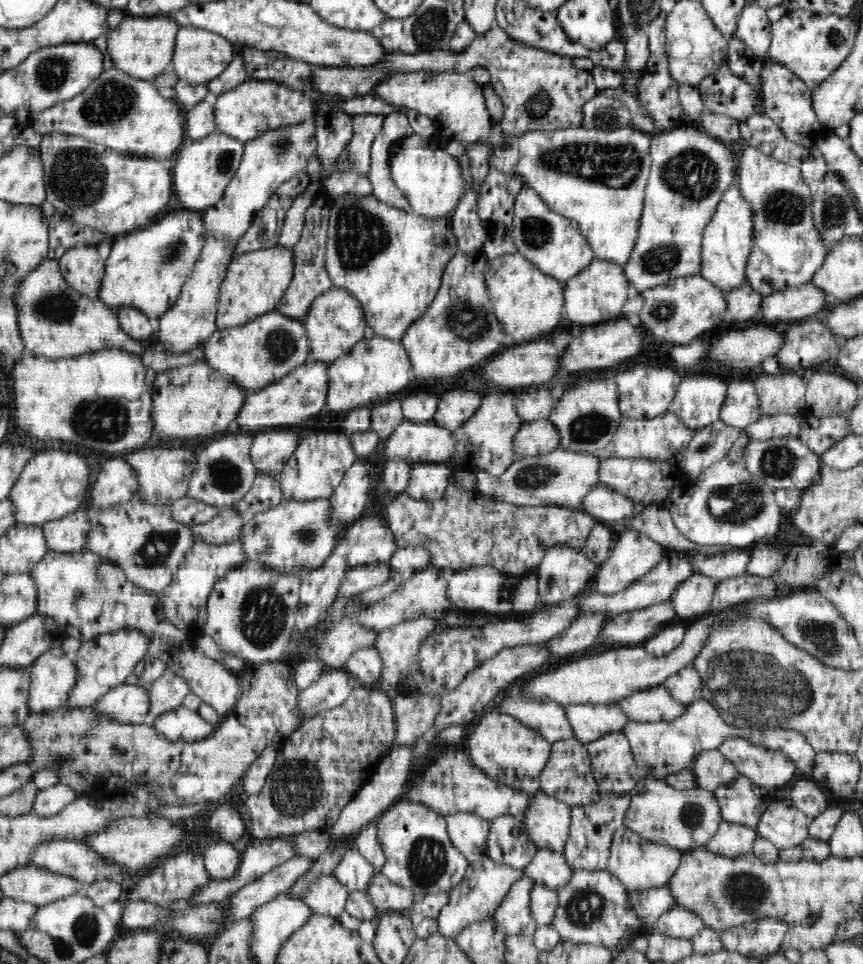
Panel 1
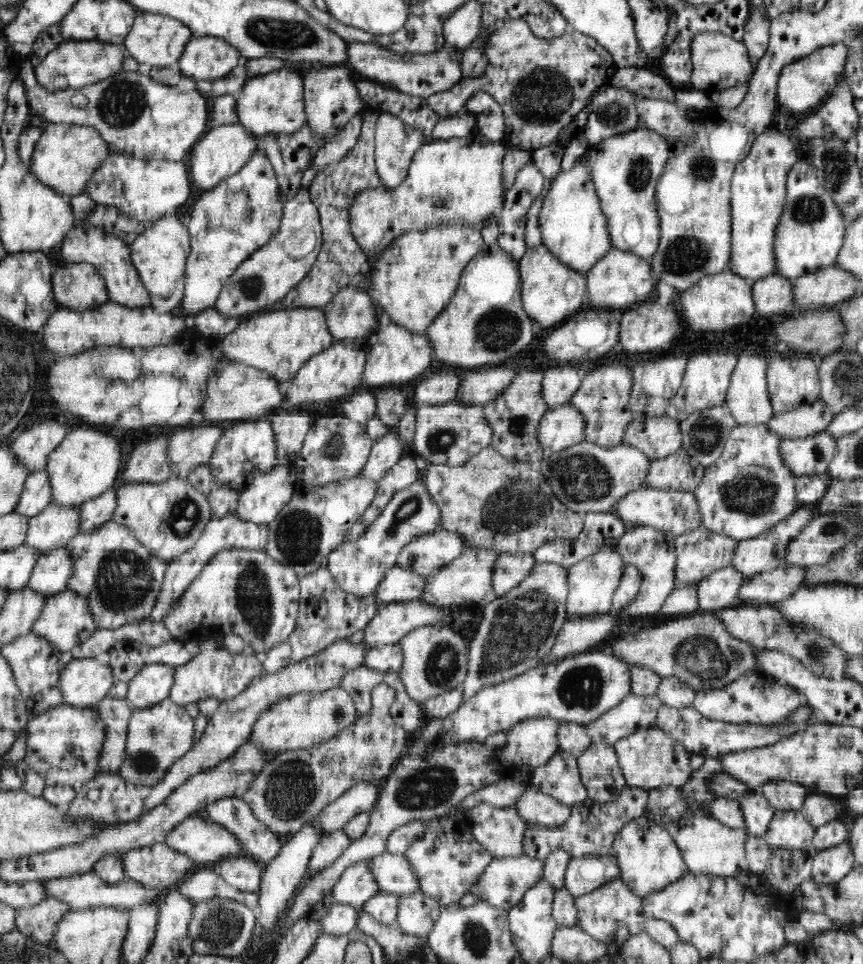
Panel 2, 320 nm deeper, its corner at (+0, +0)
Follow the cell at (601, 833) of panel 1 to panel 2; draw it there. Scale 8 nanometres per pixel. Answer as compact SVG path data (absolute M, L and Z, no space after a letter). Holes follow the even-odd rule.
M626 786L620 797L610 803L600 803L592 798L573 805L569 818L556 828L544 828L541 825L528 824L522 847L524 854L530 858L544 861L556 848L562 848L571 857L586 857L588 855L607 855L620 828L630 820L644 817L648 804L648 790L642 787Z

